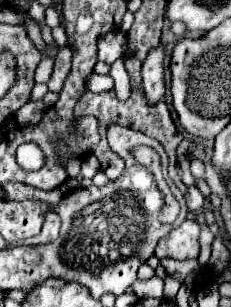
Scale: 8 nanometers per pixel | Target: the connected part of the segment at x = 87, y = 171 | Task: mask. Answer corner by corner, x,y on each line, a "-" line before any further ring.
88,154
84,158
84,162
82,162
82,178
88,178
90,180
98,170
100,170
100,164
98,164
96,156
94,154

